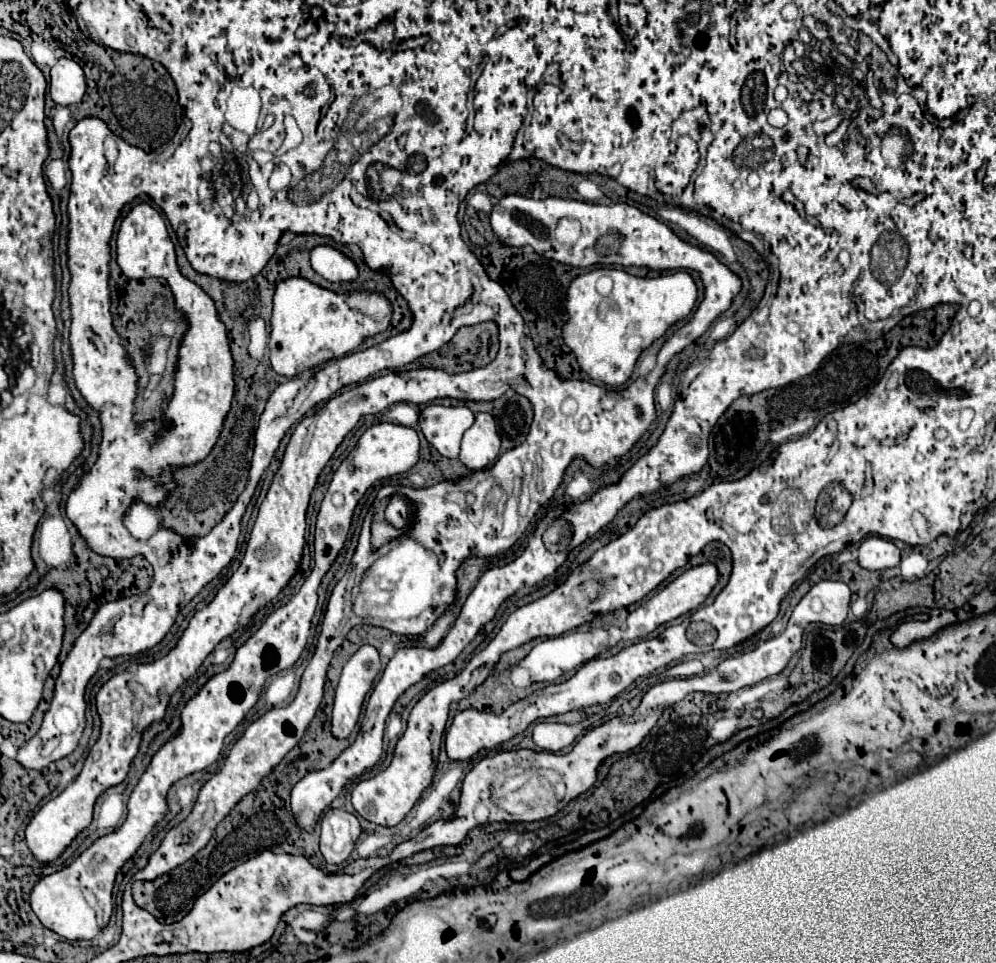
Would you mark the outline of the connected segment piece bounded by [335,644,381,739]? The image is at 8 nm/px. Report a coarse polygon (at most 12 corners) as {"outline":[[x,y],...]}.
{"outline":[[363,645],[335,691],[335,737],[357,725],[363,699],[381,673],[379,653]]}

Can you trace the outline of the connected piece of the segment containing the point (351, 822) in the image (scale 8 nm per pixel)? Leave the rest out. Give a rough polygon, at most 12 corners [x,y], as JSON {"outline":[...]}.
{"outline":[[327,809],[321,819],[320,851],[339,865],[361,835],[357,817]]}

